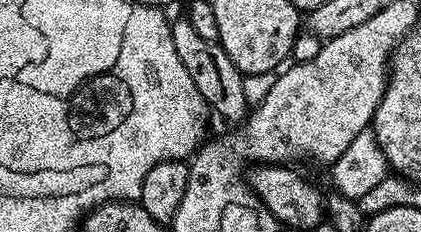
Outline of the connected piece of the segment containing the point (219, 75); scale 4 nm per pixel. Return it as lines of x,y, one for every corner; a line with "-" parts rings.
179,17
171,23
171,36
173,37
173,49
177,49
177,57
181,57
181,65
193,77
193,85
197,85
197,93
201,93
204,104
211,107
223,119
228,119
231,125
242,124
249,114
249,104
245,97
245,76
229,61
229,53
218,41
201,37
197,29
185,18

